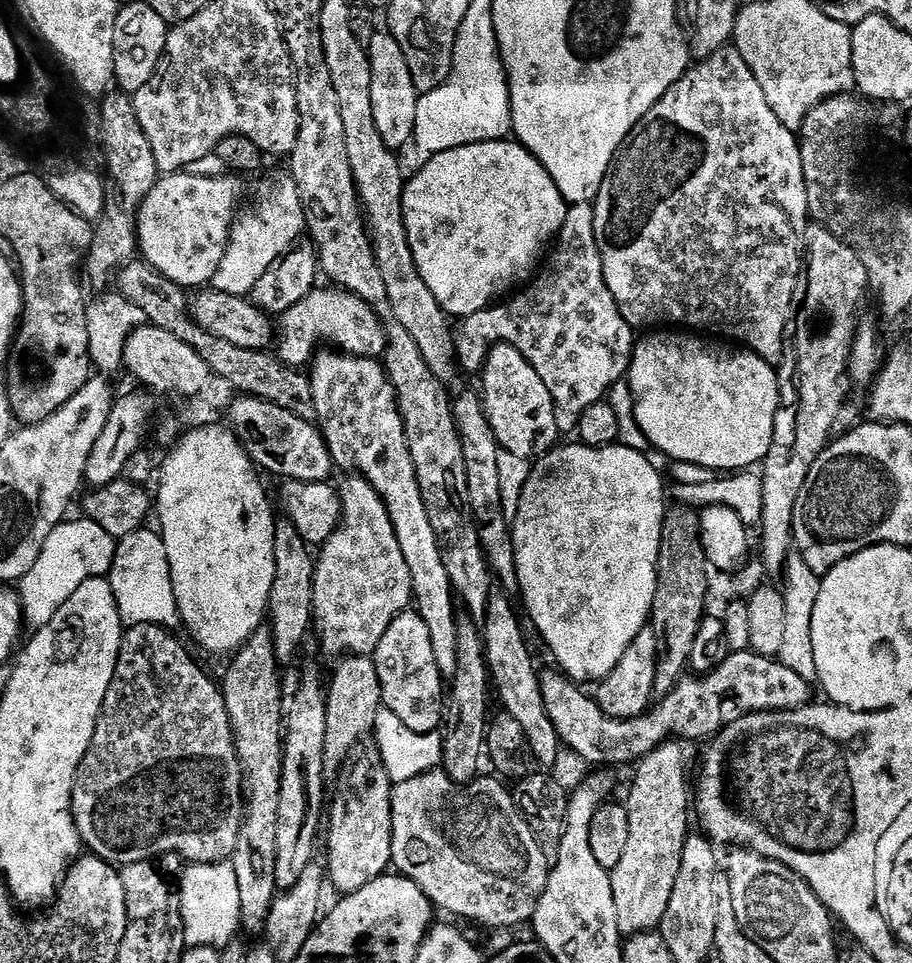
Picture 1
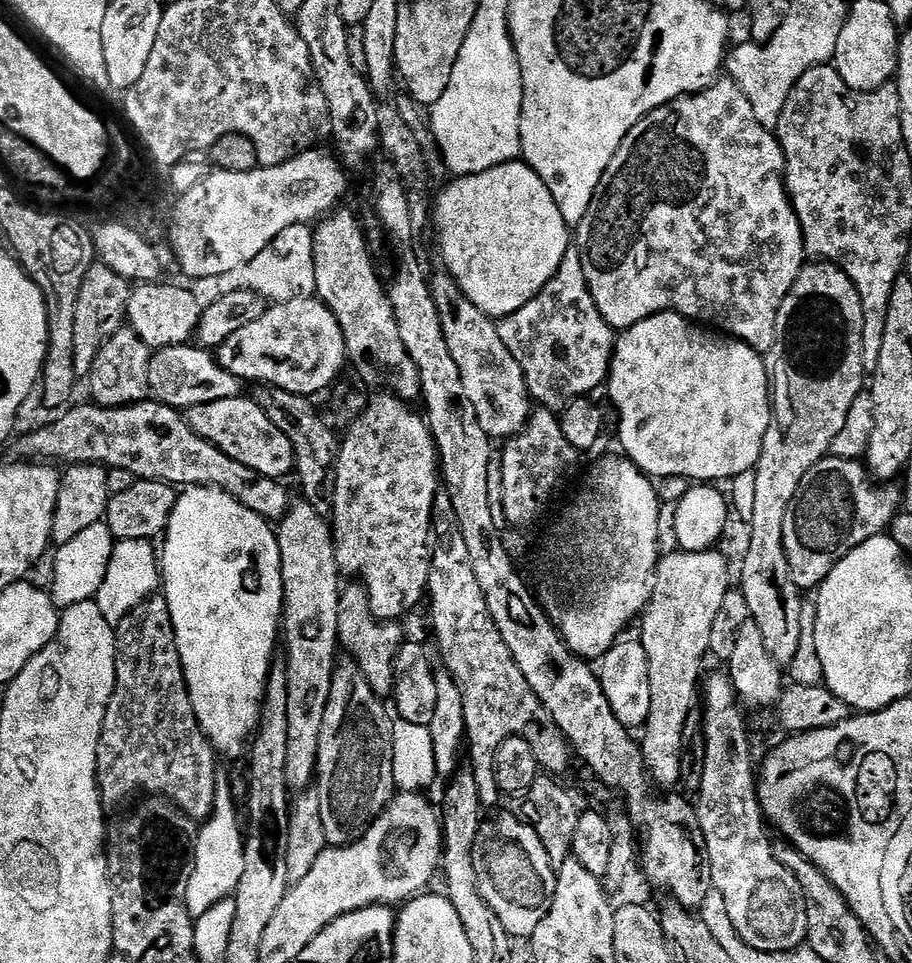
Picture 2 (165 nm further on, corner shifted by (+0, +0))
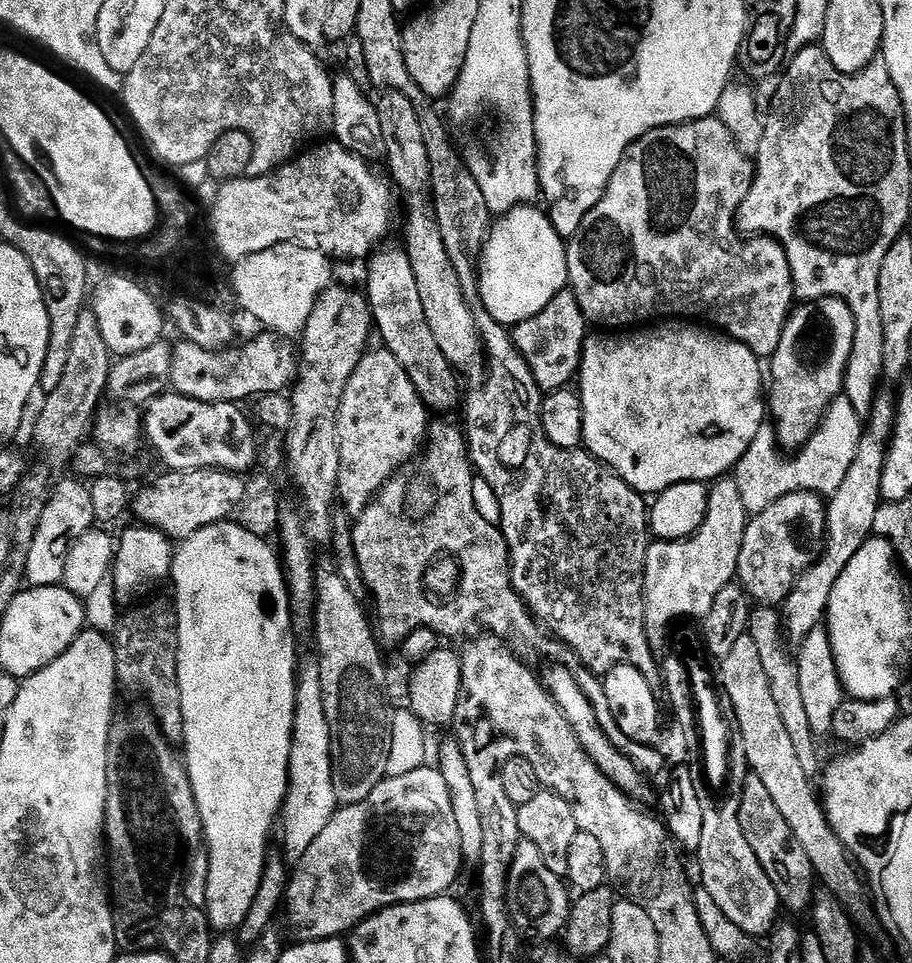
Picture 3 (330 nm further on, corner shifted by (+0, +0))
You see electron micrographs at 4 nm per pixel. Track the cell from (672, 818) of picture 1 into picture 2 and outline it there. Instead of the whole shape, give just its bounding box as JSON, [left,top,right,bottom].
[639,550,730,790]

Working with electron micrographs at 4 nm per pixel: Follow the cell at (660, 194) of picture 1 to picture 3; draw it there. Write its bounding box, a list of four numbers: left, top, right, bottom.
[566,115,794,358]

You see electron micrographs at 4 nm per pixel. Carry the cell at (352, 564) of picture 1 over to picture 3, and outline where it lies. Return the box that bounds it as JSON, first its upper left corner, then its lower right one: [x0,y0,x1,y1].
[336,350,430,518]

